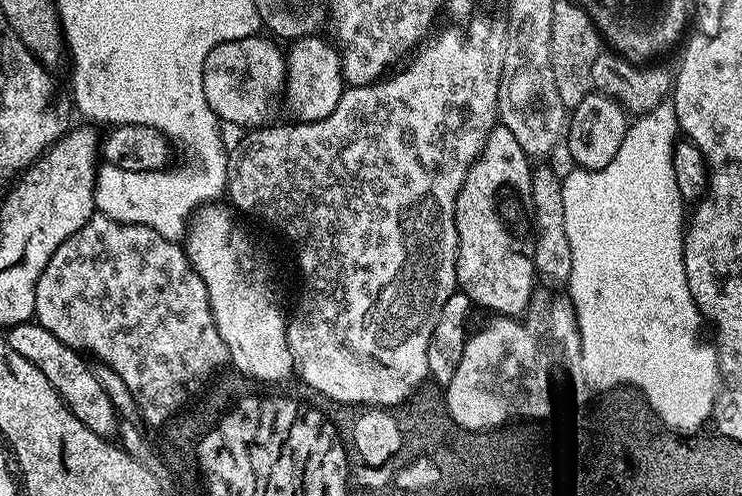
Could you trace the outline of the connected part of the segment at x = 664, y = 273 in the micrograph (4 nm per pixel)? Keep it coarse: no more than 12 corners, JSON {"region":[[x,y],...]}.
{"region":[[671,102],[561,179],[593,385],[695,432],[723,372],[684,265]]}

